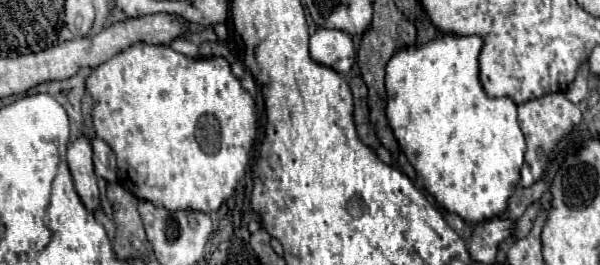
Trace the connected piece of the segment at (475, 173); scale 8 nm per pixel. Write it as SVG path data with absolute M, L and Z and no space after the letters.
M445 34L435 40L429 40L423 46L403 46L399 48L393 58L387 62L387 76L385 76L385 88L387 88L387 120L393 128L393 134L405 152L407 160L413 164L413 168L425 182L425 190L445 208L447 212L459 214L465 222L477 224L483 220L489 220L493 216L499 216L507 208L507 200L513 194L517 182L519 182L519 170L524 163L525 138L517 124L517 106L511 98L489 98L481 86L479 80L479 54L483 48L481 36L457 36L457 34Z

